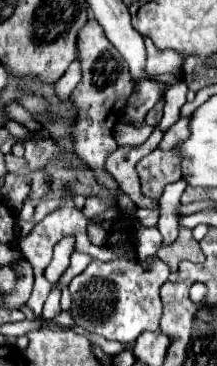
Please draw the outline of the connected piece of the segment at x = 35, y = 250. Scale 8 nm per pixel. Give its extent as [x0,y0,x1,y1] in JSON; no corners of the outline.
[19,188,115,318]

